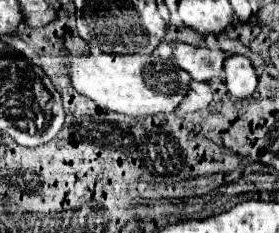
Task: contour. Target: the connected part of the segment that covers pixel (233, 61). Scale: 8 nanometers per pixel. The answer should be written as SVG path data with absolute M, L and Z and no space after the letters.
M231 55L225 59L225 85L237 99L247 99L257 87L257 73L245 55Z

